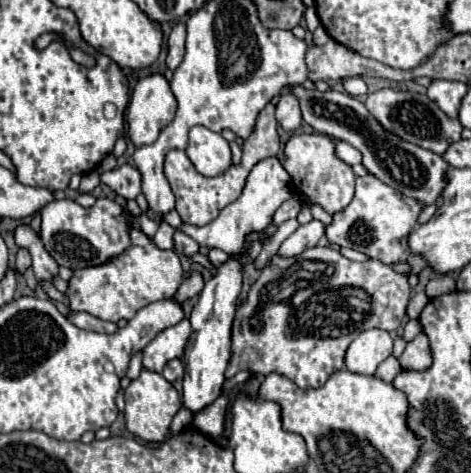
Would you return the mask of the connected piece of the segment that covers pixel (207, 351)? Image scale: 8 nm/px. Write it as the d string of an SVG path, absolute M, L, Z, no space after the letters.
M250 235L246 243L246 253L240 259L230 257L228 263L218 267L218 273L204 285L198 297L198 303L192 309L192 315L190 315L192 333L182 355L182 363L186 369L182 403L184 403L184 409L188 409L192 415L200 413L204 407L212 405L222 395L222 385L226 381L224 371L230 359L230 327L236 311L236 299L242 287L242 265L258 257L258 253L262 251L260 241L262 241L262 235Z

